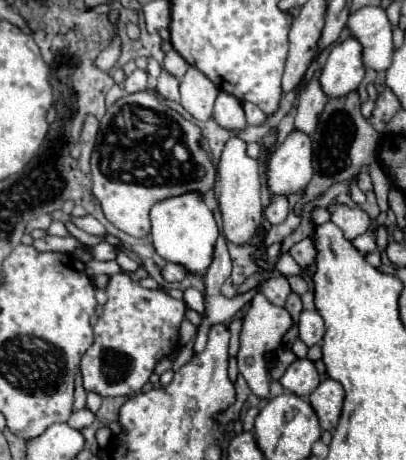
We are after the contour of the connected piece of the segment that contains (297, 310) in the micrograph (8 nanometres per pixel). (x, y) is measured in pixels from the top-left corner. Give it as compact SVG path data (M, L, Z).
M291 292L289 294L289 298L287 298L287 302L285 302L285 308L289 310L289 314L297 320L299 318L299 314L301 314L301 298L299 298L299 294L295 294L295 292Z

